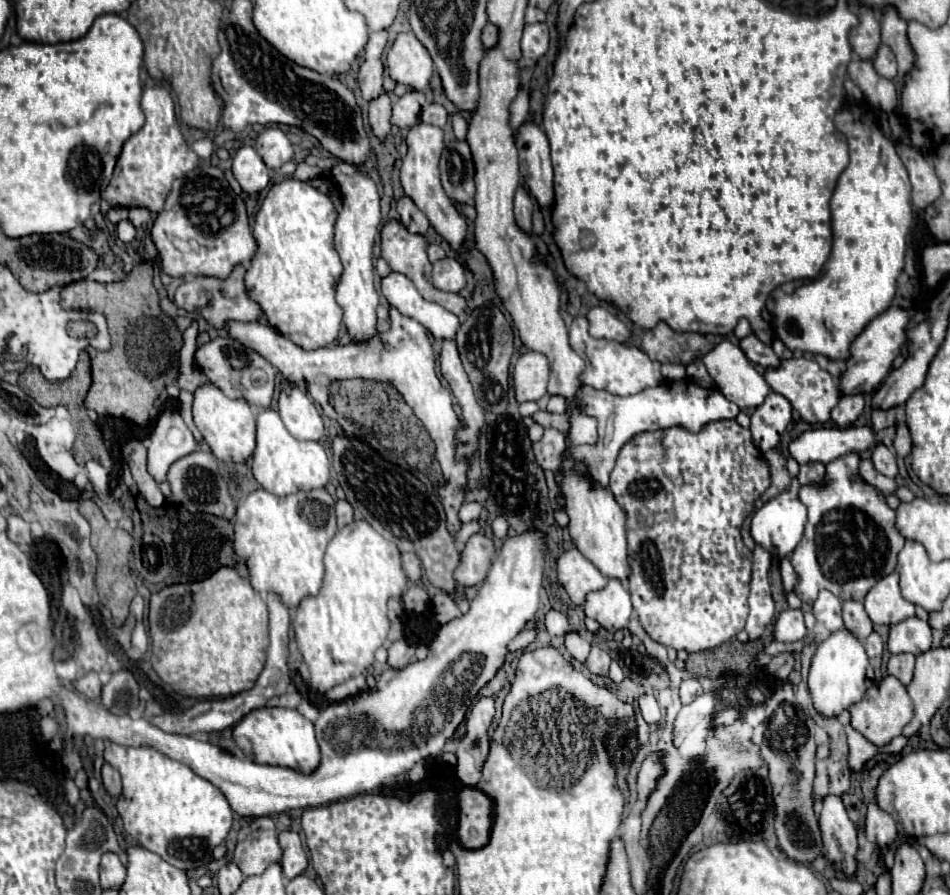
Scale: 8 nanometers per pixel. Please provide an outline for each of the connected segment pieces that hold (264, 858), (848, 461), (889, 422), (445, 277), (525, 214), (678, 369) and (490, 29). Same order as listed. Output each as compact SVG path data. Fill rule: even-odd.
M257 817L239 831L233 861L245 875L261 875L267 865L281 861L281 847L271 817Z
M847 453L847 455L827 463L825 479L821 483L803 485L799 489L799 501L803 501L803 505L807 507L809 519L807 519L801 543L791 553L791 565L795 567L797 577L799 577L799 581L795 585L795 593L807 605L813 605L813 601L821 589L827 589L841 599L863 601L867 591L881 577L889 575L895 569L897 555L903 549L905 539L897 529L893 529L895 527L895 511L887 507L883 495L877 493L875 487L871 487L869 483L865 483L859 477L857 467L859 467L859 455Z
M891 407L891 409L873 409L871 421L873 421L873 429L875 431L883 431L887 427L893 427L895 421L897 421L897 407Z
M455 257L433 263L433 285L441 291L459 293L466 285L466 270Z
M519 187L515 193L515 219L517 219L517 225L527 233L531 233L531 207L533 205L531 205L529 193L523 187Z
M663 365L661 373L667 381L677 381L677 379L685 377L685 367L683 365Z
M491 23L485 25L481 41L483 41L483 47L487 47L487 49L495 45L495 41L497 41L497 29L495 29L495 25L491 25Z

